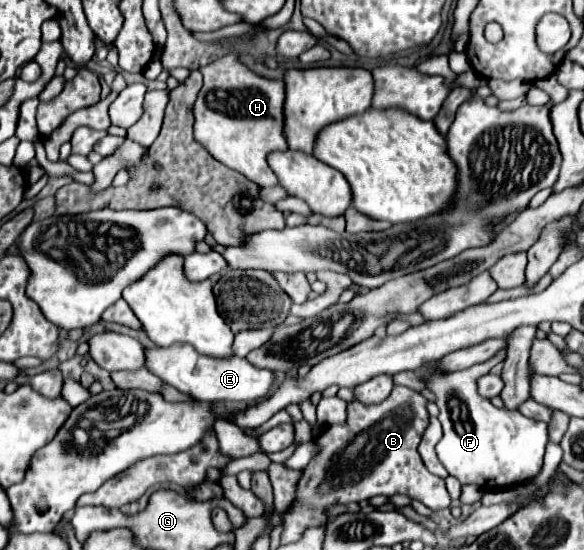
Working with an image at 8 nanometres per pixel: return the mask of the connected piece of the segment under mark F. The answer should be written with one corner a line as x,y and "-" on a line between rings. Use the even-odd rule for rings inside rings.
507,347
502,349
492,359
465,371
457,373
433,373
427,383
427,387
435,393
437,397
437,407
439,407
439,421
443,425
443,439
437,443
437,455
443,467
449,471
449,475
457,477
463,485
473,483
483,489
487,487
511,487
511,485
521,485
525,481
531,481
533,477
539,475
543,467
543,455
545,455
545,445
547,445
547,423
535,421
525,417
519,411
507,411
507,409
497,409
489,399
483,399
477,393
477,379
481,375
487,375
495,365
506,359

